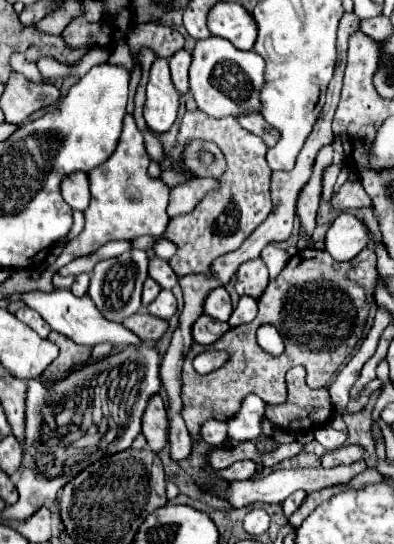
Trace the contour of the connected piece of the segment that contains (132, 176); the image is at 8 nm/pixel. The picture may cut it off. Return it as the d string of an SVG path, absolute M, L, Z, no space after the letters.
M128 114L124 118L124 130L118 140L118 146L114 154L100 166L88 172L90 180L90 206L84 210L84 230L80 236L70 240L62 254L56 258L54 268L62 268L74 258L88 256L96 252L100 246L104 246L110 240L132 240L144 234L150 236L162 236L162 232L168 226L168 186L162 180L152 180L148 176L148 164L150 156L144 146L144 138L140 130L134 124L134 118Z

